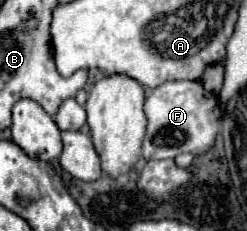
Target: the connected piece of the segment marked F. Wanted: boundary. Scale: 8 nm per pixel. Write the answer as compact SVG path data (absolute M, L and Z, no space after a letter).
M168 81L158 85L146 95L144 113L148 117L148 129L142 143L146 159L174 159L180 153L206 153L220 129L218 97L202 87L200 81Z

